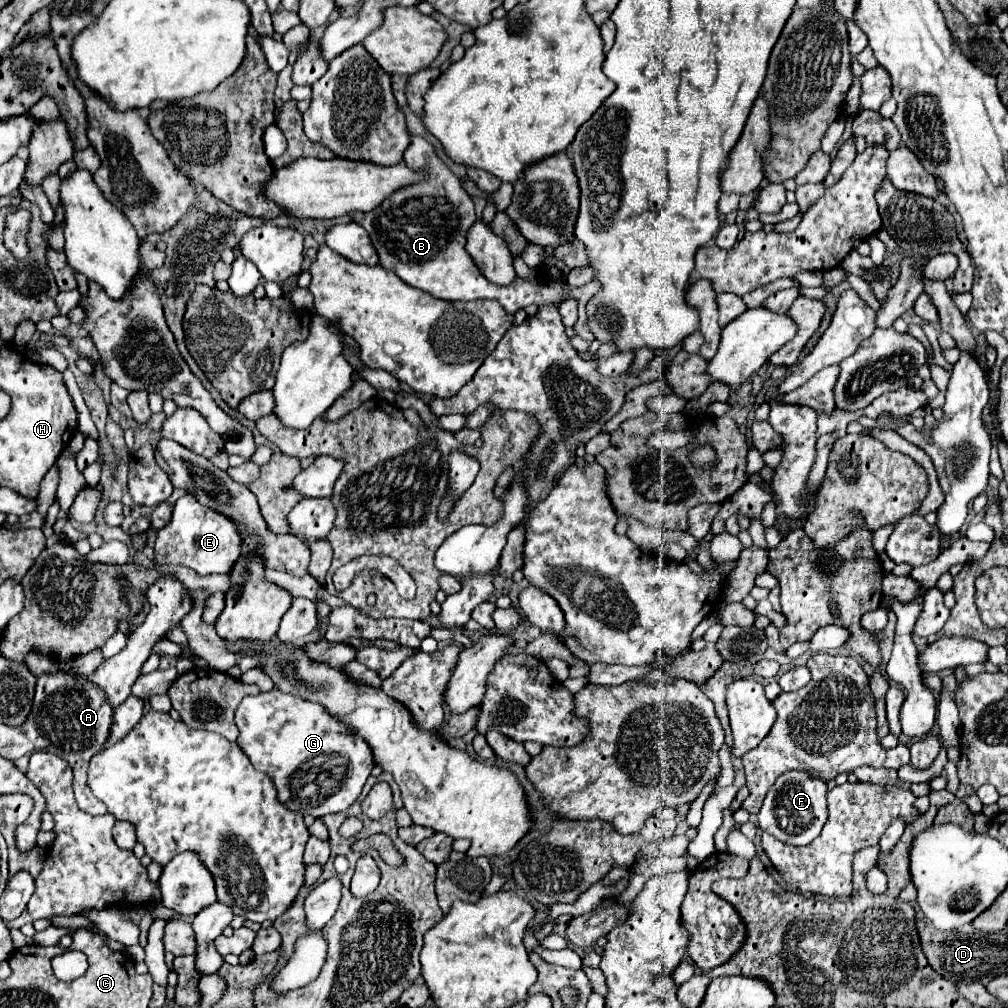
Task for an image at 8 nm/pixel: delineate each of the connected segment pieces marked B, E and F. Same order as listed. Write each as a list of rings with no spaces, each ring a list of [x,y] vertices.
[[[413,136],[411,148],[407,148],[403,162],[425,176],[423,182],[403,186],[401,190],[387,196],[373,212],[351,212],[353,222],[363,226],[369,232],[369,238],[373,242],[373,248],[377,250],[379,264],[389,264],[389,268],[409,286],[423,290],[435,298],[441,300],[499,300],[503,308],[507,308],[511,314],[519,308],[525,308],[529,304],[547,304],[551,300],[559,300],[563,296],[573,296],[579,302],[579,320],[575,324],[577,334],[581,338],[593,340],[595,336],[589,332],[587,320],[585,320],[585,306],[587,302],[601,290],[601,284],[589,282],[581,288],[569,288],[567,282],[557,282],[549,278],[547,274],[541,274],[537,282],[527,282],[521,278],[515,278],[515,284],[511,288],[495,288],[495,284],[487,284],[483,280],[479,268],[475,268],[475,262],[465,252],[465,236],[467,230],[477,220],[473,200],[463,190],[459,178],[451,174],[451,170],[437,158],[433,146]]]
[[[191,494],[181,496],[175,502],[171,522],[167,528],[157,532],[155,542],[155,564],[181,564],[195,570],[199,576],[207,574],[229,574],[237,558],[241,556],[239,536],[235,534],[235,524],[225,520],[211,510],[191,510]]]
[[[789,770],[781,774],[759,810],[759,828],[771,832],[777,840],[793,846],[807,846],[811,844],[823,830],[827,822],[827,784],[823,780],[815,780],[805,770]]]

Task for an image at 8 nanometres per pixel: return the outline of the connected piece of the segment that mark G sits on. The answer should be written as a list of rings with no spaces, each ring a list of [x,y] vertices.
[[[277,688],[261,692],[257,696],[245,696],[235,710],[235,724],[239,728],[237,744],[247,754],[251,764],[257,770],[263,770],[273,780],[279,802],[303,816],[311,814],[315,818],[321,818],[325,814],[345,812],[359,798],[361,788],[375,766],[371,746],[361,736],[355,736],[335,716],[331,716],[321,704],[303,700],[301,696],[285,694]]]

